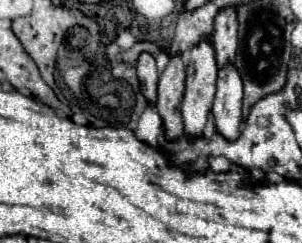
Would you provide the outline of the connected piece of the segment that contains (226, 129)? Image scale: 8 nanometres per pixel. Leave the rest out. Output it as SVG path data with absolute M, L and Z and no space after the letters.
M235 65L219 69L217 93L211 113L215 119L215 129L223 137L229 137L229 141L235 141L241 133L241 123L243 123L241 99L243 99L243 83Z

